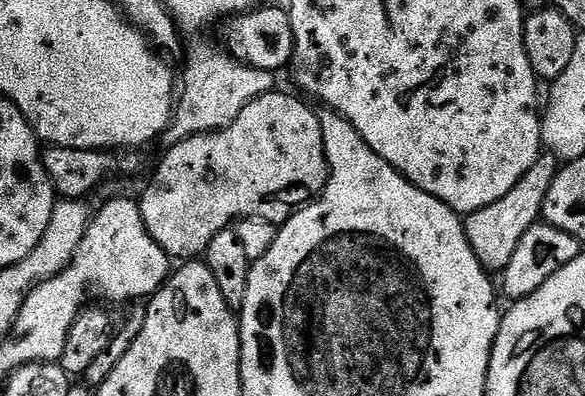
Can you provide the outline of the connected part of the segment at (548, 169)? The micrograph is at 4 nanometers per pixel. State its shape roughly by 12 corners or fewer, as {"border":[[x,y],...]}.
{"border":[[544,152],[497,203],[466,214],[473,255],[509,267],[561,162]]}

